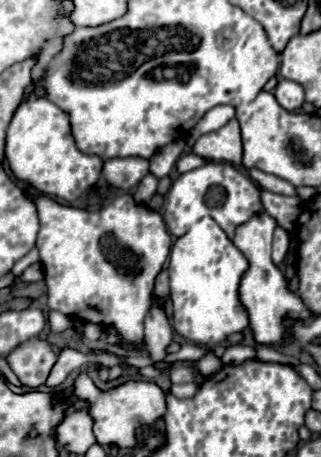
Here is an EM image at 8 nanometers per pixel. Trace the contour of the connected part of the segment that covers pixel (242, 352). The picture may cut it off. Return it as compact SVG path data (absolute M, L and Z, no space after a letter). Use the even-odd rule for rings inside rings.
M234 345L234 347L228 347L226 349L226 353L224 353L224 357L221 357L221 361L222 363L226 363L226 365L232 365L232 363L238 365L238 363L244 363L246 359L252 359L252 357L256 357L252 347Z

